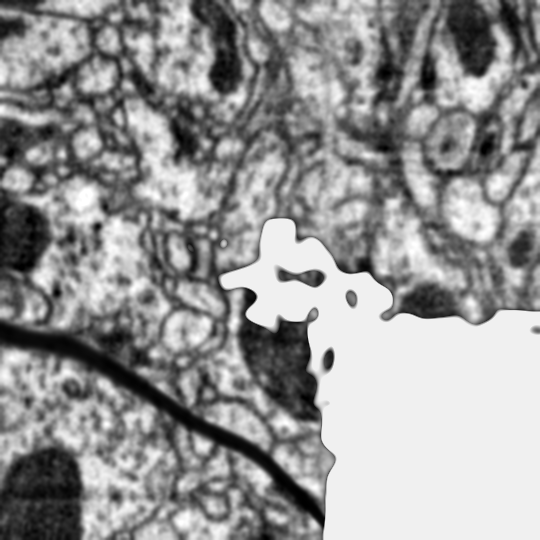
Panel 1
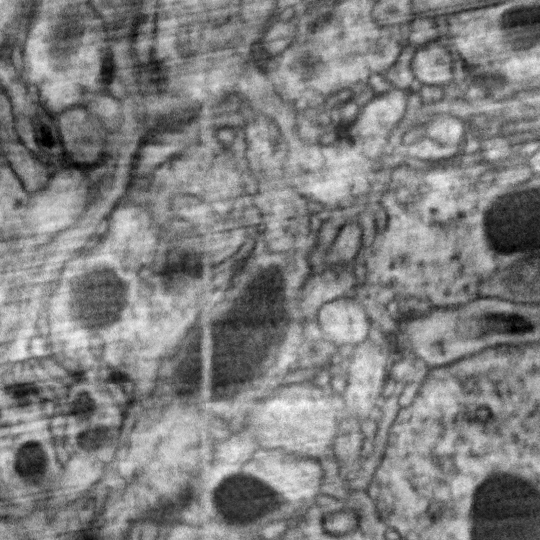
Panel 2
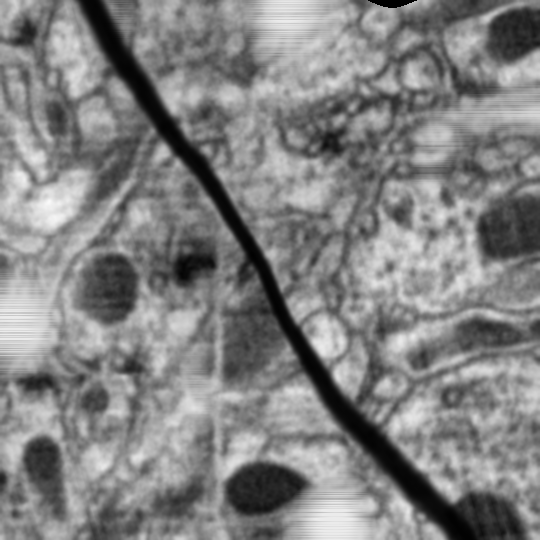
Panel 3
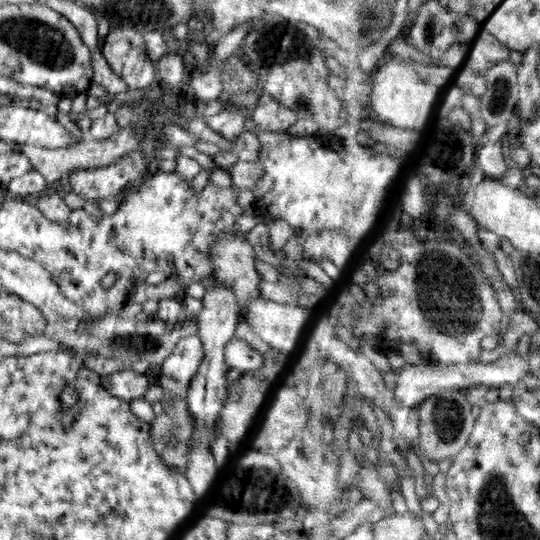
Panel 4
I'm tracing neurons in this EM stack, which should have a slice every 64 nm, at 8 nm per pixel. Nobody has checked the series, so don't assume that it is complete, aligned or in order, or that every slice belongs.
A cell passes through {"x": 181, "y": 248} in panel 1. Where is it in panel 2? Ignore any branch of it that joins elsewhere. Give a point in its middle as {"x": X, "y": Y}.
{"x": 348, "y": 241}

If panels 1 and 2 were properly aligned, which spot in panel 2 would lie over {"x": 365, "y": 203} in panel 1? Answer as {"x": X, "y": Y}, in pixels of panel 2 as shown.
{"x": 170, "y": 196}

